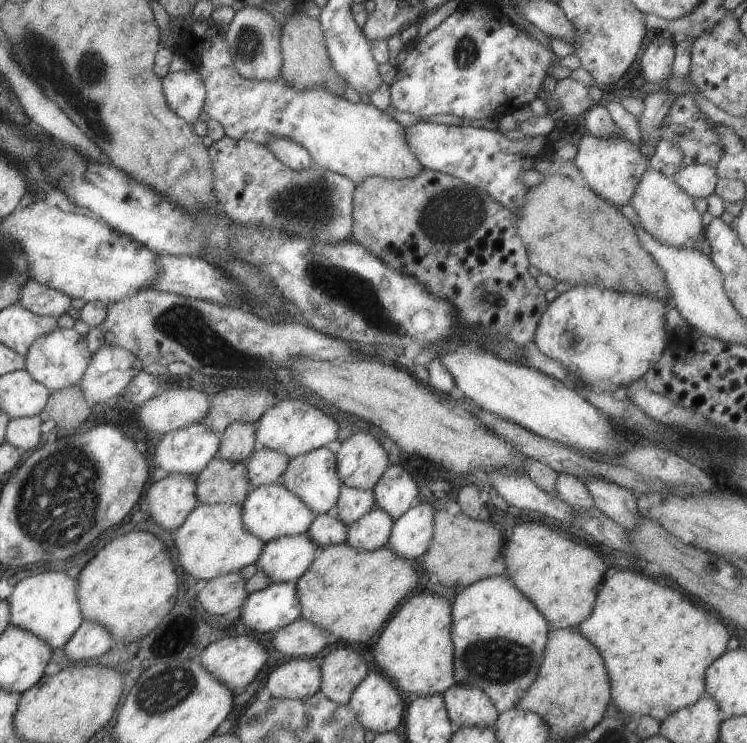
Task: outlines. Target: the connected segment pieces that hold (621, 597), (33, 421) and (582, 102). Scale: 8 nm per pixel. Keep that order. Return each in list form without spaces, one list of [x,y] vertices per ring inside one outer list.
[[[634,570],[612,572],[598,592],[592,615],[576,627],[602,654],[610,678],[611,699],[621,711],[632,716],[647,715],[662,722],[670,714],[696,704],[706,695],[708,666],[727,652],[731,637],[723,618],[688,596],[673,584],[658,584],[648,573]]]
[[[40,415],[11,419],[7,426],[6,443],[26,451],[36,450],[42,436],[42,424]]]
[[[571,77],[558,81],[552,98],[560,102],[561,114],[566,118],[582,117],[584,112],[592,106],[589,87]]]

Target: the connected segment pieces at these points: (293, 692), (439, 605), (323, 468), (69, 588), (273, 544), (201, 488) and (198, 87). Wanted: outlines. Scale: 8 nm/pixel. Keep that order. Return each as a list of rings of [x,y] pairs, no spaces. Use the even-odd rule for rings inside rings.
[[[310,657],[291,658],[278,666],[268,678],[268,690],[272,697],[300,699],[313,696],[320,691],[322,666]]]
[[[414,593],[382,630],[374,658],[380,670],[408,694],[443,694],[455,680],[455,649],[452,643],[452,604],[439,594]]]
[[[326,446],[292,458],[281,478],[282,484],[296,494],[312,512],[325,514],[333,512],[342,490],[342,480],[338,476],[338,464],[335,446]]]
[[[39,572],[21,580],[13,587],[10,602],[10,625],[18,626],[44,638],[53,650],[63,648],[80,628],[84,618],[78,602],[78,580],[64,572]]]
[[[306,533],[282,536],[265,544],[254,565],[272,583],[296,583],[312,566],[319,549]]]
[[[219,456],[208,462],[196,480],[196,496],[201,504],[241,505],[252,489],[245,464],[229,462]]]
[[[198,70],[169,73],[162,83],[168,107],[185,122],[192,126],[196,124],[207,94]]]

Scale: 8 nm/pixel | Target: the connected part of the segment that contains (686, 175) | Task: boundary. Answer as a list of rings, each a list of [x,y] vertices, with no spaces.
[[[694,164],[682,167],[678,174],[672,176],[676,184],[692,199],[703,197],[708,199],[716,189],[719,182],[715,166],[710,164]]]

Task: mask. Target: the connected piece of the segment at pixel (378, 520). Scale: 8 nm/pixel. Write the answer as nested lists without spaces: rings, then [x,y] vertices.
[[[379,508],[368,512],[349,526],[347,544],[364,552],[388,545],[394,520]]]

